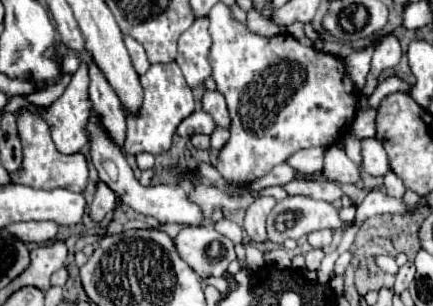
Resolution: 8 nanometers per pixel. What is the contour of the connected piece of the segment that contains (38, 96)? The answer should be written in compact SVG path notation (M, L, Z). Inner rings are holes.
M63 75L63 77L61 77L56 84L47 87L47 89L35 91L34 95L30 95L28 99L30 99L32 103L40 103L40 105L52 105L52 103L59 99L64 93L71 79L72 75Z

